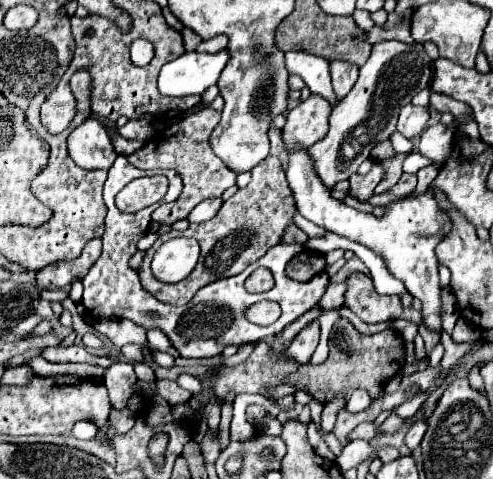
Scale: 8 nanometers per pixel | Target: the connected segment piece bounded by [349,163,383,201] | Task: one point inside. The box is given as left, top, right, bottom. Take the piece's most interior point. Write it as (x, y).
(362, 186)

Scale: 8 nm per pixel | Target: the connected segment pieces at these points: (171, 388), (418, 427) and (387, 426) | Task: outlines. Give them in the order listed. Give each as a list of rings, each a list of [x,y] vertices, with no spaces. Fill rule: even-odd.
[[[159,379],[157,381],[157,395],[161,395],[165,401],[169,401],[169,405],[177,405],[177,403],[187,403],[191,393],[181,389],[175,381],[171,379]]]
[[[419,421],[419,423],[415,423],[415,425],[407,431],[407,435],[405,435],[405,445],[407,445],[407,449],[419,447],[425,429],[427,429],[427,423],[425,423],[425,421]]]
[[[391,413],[387,419],[385,419],[385,423],[381,425],[381,429],[383,429],[383,433],[389,433],[389,435],[393,435],[393,433],[397,433],[405,423],[407,423],[409,419],[401,419],[399,415],[395,415],[395,413]]]

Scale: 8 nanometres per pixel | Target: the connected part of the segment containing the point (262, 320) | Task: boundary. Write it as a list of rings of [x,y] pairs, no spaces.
[[[263,300],[253,304],[245,311],[245,317],[255,324],[267,326],[279,319],[281,307],[277,302]]]

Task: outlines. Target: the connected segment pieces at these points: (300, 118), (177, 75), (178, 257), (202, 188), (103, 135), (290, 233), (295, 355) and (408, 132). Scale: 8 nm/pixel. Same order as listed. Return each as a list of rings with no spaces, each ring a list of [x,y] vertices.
[[[311,93],[305,101],[301,101],[287,113],[283,141],[289,145],[299,143],[303,147],[311,147],[313,143],[327,135],[331,109],[333,107],[327,99]]]
[[[229,51],[219,53],[185,53],[167,65],[159,73],[159,91],[169,97],[201,95],[211,85],[217,85],[221,71],[229,63]]]
[[[175,237],[165,241],[151,263],[153,275],[165,283],[177,283],[185,279],[199,259],[199,243],[187,237]]]
[[[211,107],[193,111],[187,117],[183,117],[181,121],[177,121],[177,125],[171,125],[171,127],[159,131],[139,151],[129,155],[129,161],[137,169],[169,167],[169,169],[175,169],[183,179],[183,193],[179,195],[179,199],[169,203],[167,207],[157,207],[151,215],[152,221],[171,225],[179,219],[185,219],[197,203],[201,203],[203,199],[209,199],[209,197],[221,197],[225,189],[235,185],[237,173],[231,171],[225,163],[221,163],[221,159],[217,155],[213,155],[213,149],[209,147],[209,135],[215,129],[215,125],[219,123],[219,117],[221,117],[221,113]]]
[[[87,119],[67,137],[69,157],[85,171],[109,169],[117,157],[105,127],[97,119]]]
[[[291,225],[291,227],[287,227],[287,231],[285,231],[285,235],[283,235],[281,241],[283,241],[283,243],[299,243],[299,245],[305,245],[305,243],[309,241],[309,237],[307,237],[307,233],[303,233],[299,227]]]
[[[311,321],[307,327],[303,327],[299,331],[299,335],[291,341],[289,349],[287,349],[287,355],[291,359],[295,359],[297,363],[307,363],[319,343],[319,333],[321,333],[321,327],[319,327],[319,321]]]
[[[405,105],[399,113],[399,121],[397,121],[397,131],[407,137],[413,139],[417,135],[421,135],[425,131],[429,123],[429,107],[415,107],[415,105]]]

